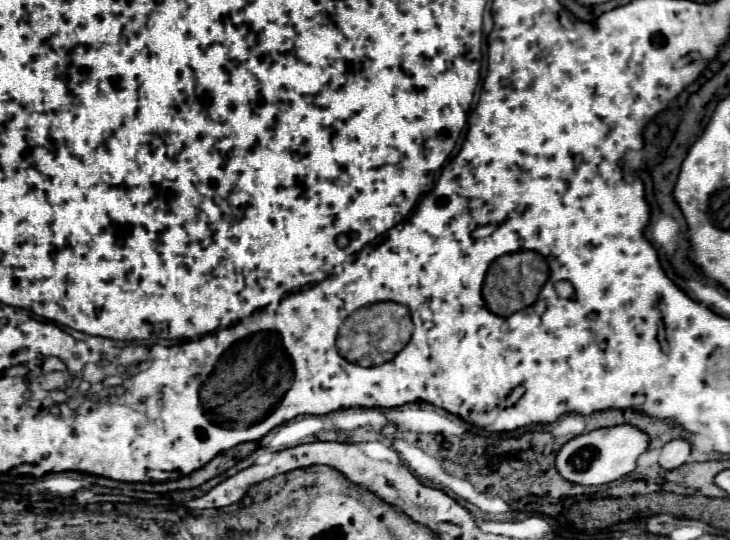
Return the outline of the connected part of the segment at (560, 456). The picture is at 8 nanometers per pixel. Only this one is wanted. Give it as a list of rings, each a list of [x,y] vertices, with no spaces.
[[[629,423],[595,429],[595,431],[577,435],[571,441],[567,441],[561,447],[561,451],[557,453],[555,467],[571,483],[579,483],[579,485],[611,483],[611,481],[617,481],[617,479],[629,475],[631,471],[635,471],[639,455],[643,455],[649,449],[649,441],[651,439],[645,431],[641,431]]]

